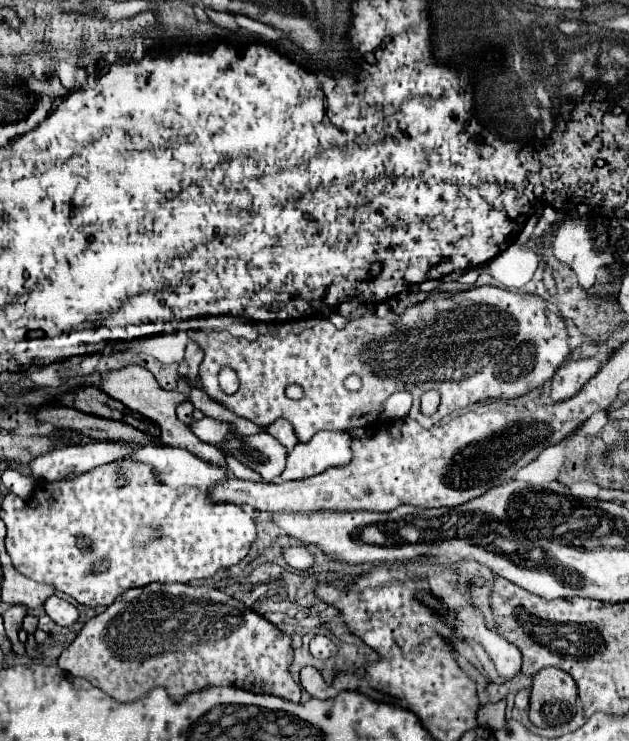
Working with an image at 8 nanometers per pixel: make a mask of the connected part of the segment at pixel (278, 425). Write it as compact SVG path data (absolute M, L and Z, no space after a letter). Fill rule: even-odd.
M278 419L278 421L274 421L272 425L264 427L264 431L272 435L272 437L280 439L280 441L286 445L288 451L292 451L292 449L298 445L298 437L296 437L292 425L290 425L286 419Z

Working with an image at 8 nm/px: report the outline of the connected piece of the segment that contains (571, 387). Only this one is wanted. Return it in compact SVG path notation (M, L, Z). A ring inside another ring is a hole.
M580 359L562 365L552 377L550 403L560 403L574 397L600 369L600 361L596 359Z

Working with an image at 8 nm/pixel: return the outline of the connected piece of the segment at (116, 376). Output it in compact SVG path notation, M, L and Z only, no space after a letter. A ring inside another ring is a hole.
M128 365L124 369L118 369L118 371L110 371L104 379L102 379L102 391L112 395L114 399L122 401L128 409L144 415L146 419L150 419L152 423L156 423L160 429L162 429L162 437L164 437L164 443L166 445L172 445L172 447L184 447L184 449L190 449L194 451L198 457L206 459L206 461L216 461L216 465L224 465L224 455L214 447L214 445L208 445L208 443L202 443L192 431L188 425L180 423L178 417L176 417L176 407L184 401L190 401L190 395L188 393L178 393L178 391L164 391L160 389L158 381L154 379L154 375L150 371L146 371L144 367L138 367L138 365Z

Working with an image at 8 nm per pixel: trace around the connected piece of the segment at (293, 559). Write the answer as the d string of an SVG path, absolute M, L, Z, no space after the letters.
M290 545L290 547L282 549L282 555L290 567L300 569L300 571L314 567L314 563L316 563L316 559L308 551L308 547L302 547L302 545Z

